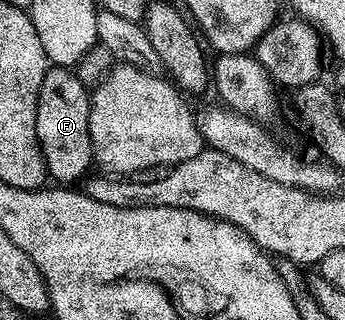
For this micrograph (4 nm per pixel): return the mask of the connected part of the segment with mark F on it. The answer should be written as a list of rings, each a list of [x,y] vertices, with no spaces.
[[[48,66],[41,93],[37,97],[37,141],[47,166],[47,174],[56,184],[71,185],[92,170],[91,138],[89,137],[89,89],[75,76],[74,70]]]

